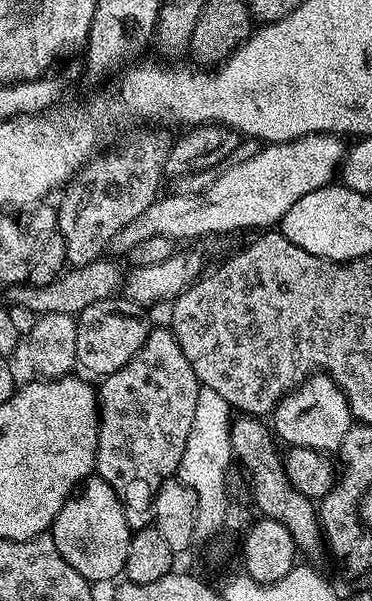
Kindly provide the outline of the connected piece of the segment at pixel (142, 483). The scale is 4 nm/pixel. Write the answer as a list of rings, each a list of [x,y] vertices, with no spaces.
[[[168,327],[152,328],[138,355],[134,355],[126,367],[114,371],[99,384],[100,434],[95,472],[103,481],[110,483],[110,487],[114,487],[114,495],[118,495],[126,511],[128,526],[133,531],[149,528],[154,522],[154,499],[162,483],[173,480],[179,474],[182,451],[186,451],[186,439],[194,423],[194,410],[198,407],[202,386],[194,375],[194,367],[190,367],[190,359],[186,359],[178,339]]]

